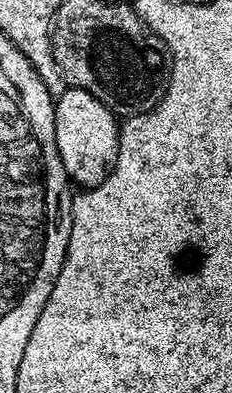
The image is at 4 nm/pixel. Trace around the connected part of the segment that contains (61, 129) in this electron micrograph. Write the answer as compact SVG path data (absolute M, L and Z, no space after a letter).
M67 87L62 95L54 101L54 125L56 126L56 146L60 154L60 162L64 166L67 177L75 185L82 184L78 186L83 189L94 188L112 174L114 163L118 157L120 120L108 110L108 106L104 106L104 102L100 102L95 96L84 90Z

